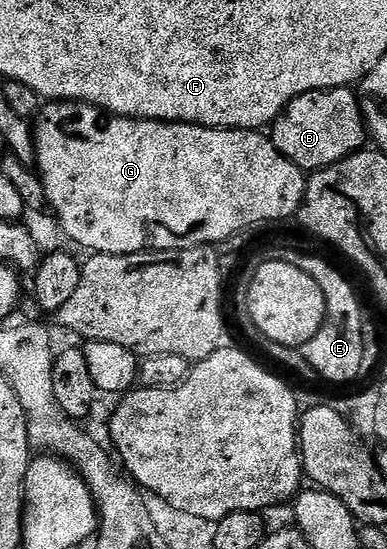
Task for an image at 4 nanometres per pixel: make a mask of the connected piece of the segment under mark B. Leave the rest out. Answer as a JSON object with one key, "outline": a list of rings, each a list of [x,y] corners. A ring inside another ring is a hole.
{"outline":[[[348,86],[332,88],[331,90],[313,90],[307,94],[296,96],[286,105],[279,118],[272,123],[273,130],[272,141],[274,147],[288,160],[292,160],[292,164],[299,166],[303,172],[322,170],[326,166],[336,164],[348,156],[357,154],[368,142],[366,121],[358,103],[358,94]]]}

